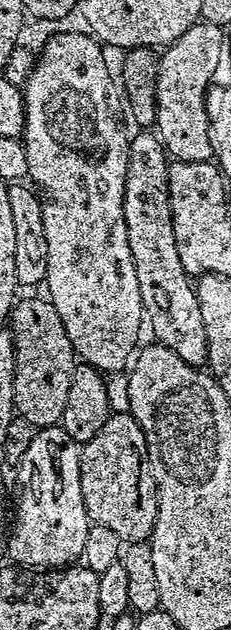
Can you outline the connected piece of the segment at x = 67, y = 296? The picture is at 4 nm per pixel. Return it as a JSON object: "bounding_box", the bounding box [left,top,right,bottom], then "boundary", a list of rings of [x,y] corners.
{"bounding_box":[22,33,146,372],"boundary":[[[83,33],[54,35],[35,59],[32,74],[22,86],[26,104],[26,128],[22,141],[26,148],[29,177],[38,187],[44,204],[44,223],[50,243],[47,297],[54,308],[58,308],[62,324],[66,324],[66,336],[70,336],[77,359],[101,372],[120,372],[129,365],[137,349],[140,325],[146,322],[138,272],[134,268],[123,216],[133,135],[128,132],[125,95],[117,79],[116,82],[112,79],[112,70],[104,59],[105,47],[91,33]]]}

